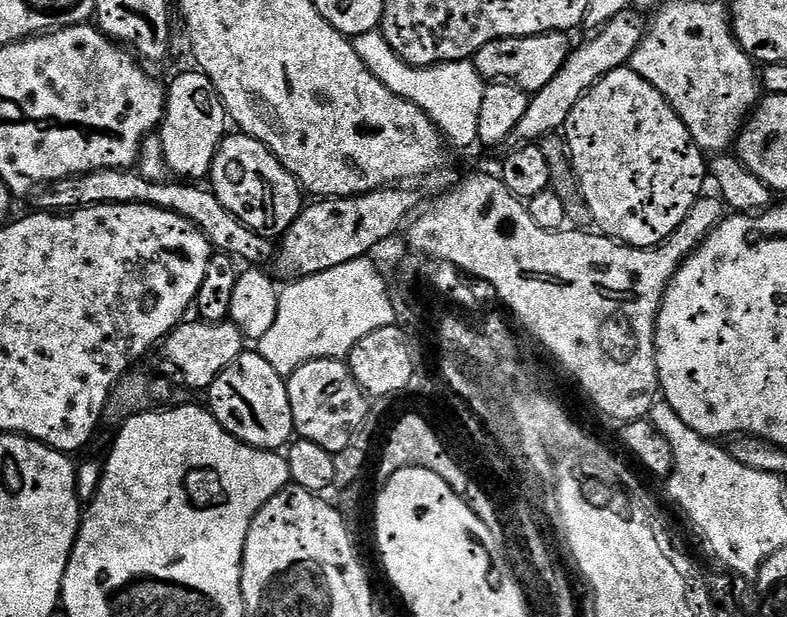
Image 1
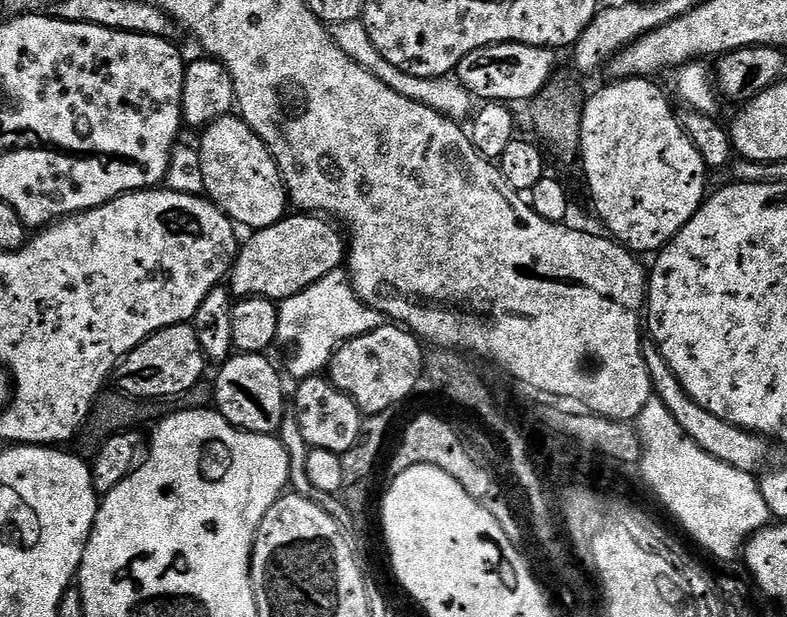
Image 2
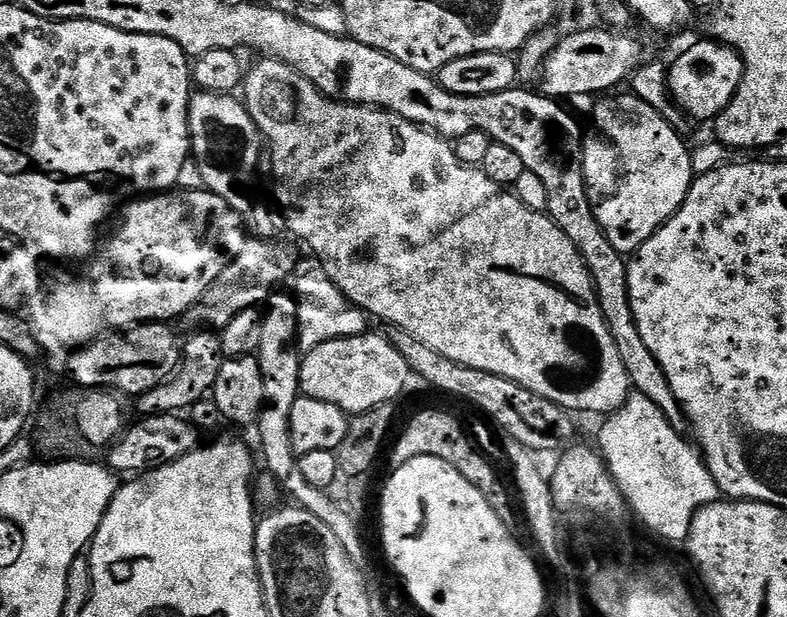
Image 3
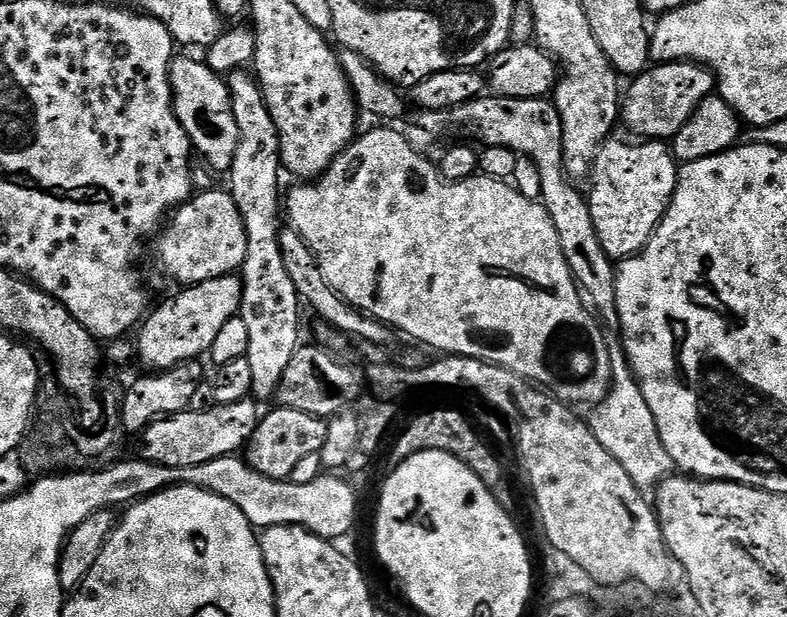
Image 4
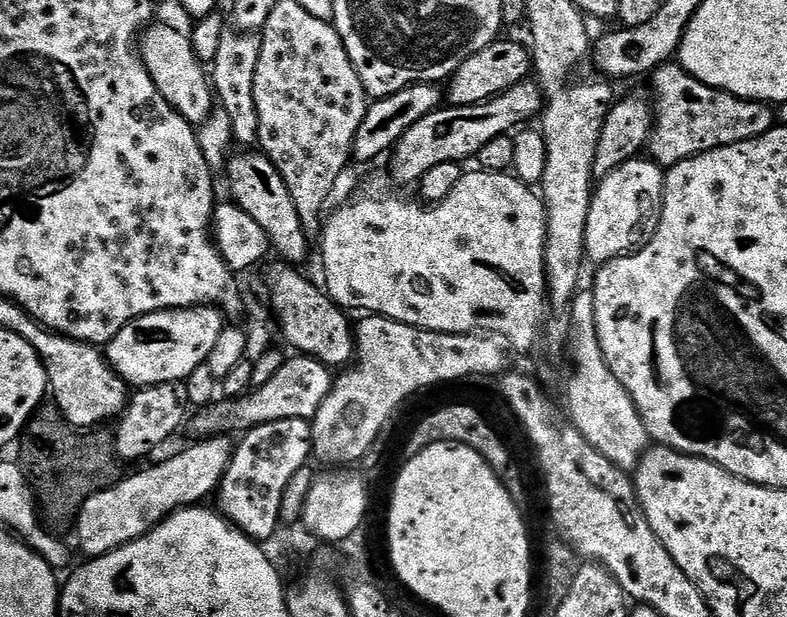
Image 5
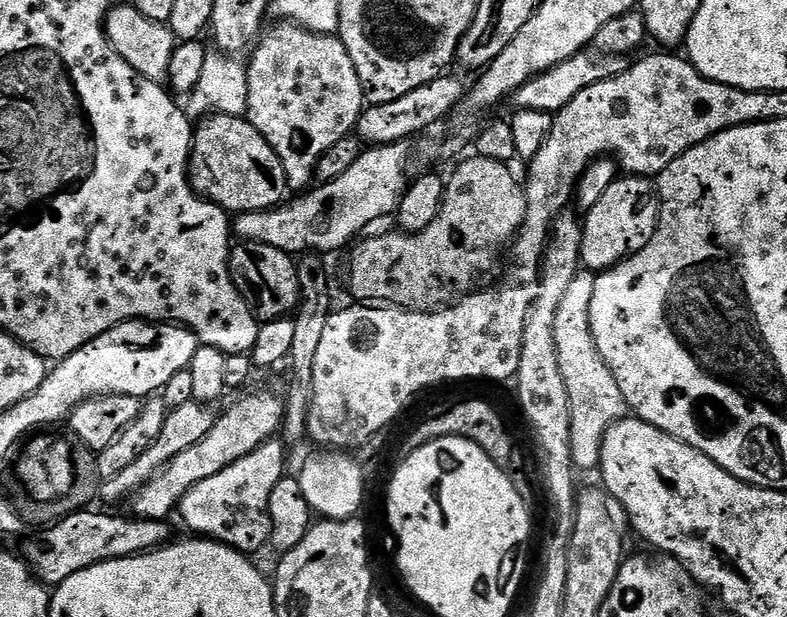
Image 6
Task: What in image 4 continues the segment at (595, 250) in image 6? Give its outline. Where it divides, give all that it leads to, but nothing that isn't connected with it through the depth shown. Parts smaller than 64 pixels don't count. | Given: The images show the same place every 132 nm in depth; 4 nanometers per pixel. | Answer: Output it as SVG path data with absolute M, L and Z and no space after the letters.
M609 138L601 146L596 162L592 165L592 192L589 191L587 197L590 214L594 218L594 230L598 230L598 242L602 242L602 250L606 250L606 254L611 256L613 261L619 262L637 255L660 225L660 220L664 217L664 211L668 208L676 189L678 161L667 143L658 140L633 142L631 139L616 139Z

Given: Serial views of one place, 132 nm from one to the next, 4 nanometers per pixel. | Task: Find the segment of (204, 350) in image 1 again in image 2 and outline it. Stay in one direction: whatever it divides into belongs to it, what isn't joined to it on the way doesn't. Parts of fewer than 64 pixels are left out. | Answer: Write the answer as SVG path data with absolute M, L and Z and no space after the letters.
M191 323L175 324L150 334L150 338L146 338L138 346L134 346L134 350L130 350L130 354L126 354L120 359L114 373L114 384L116 380L117 386L120 387L117 389L123 395L133 398L160 400L168 398L164 396L180 396L183 392L190 391L203 378L204 364L206 365L206 357L200 345L200 333L192 329Z

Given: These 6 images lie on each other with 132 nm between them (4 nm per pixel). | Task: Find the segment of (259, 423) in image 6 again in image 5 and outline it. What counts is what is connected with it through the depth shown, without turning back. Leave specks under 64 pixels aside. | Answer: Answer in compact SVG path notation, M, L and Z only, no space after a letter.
M221 434L218 436L214 436L211 438L201 439L199 442L196 442L196 445L193 448L184 448L181 452L176 452L173 456L168 456L165 458L161 464L152 464L149 463L147 466L149 468L144 468L141 472L136 472L133 476L125 475L119 482L117 482L114 486L110 486L106 490L102 490L101 492L95 492L92 497L89 498L86 503L82 507L80 507L79 513L74 521L74 527L76 527L76 536L80 539L80 548L85 552L85 557L95 558L98 556L104 556L107 552L112 552L116 548L122 547L123 544L129 544L131 540L137 540L140 536L144 536L151 530L155 528L157 524L160 524L167 518L167 516L171 516L173 512L182 509L182 508L191 508L193 506L199 505L201 502L207 501L204 500L208 495L215 493L217 491L218 485L222 477L224 476L224 471L228 469L228 463L232 461L234 455L234 444L232 444L227 435Z

